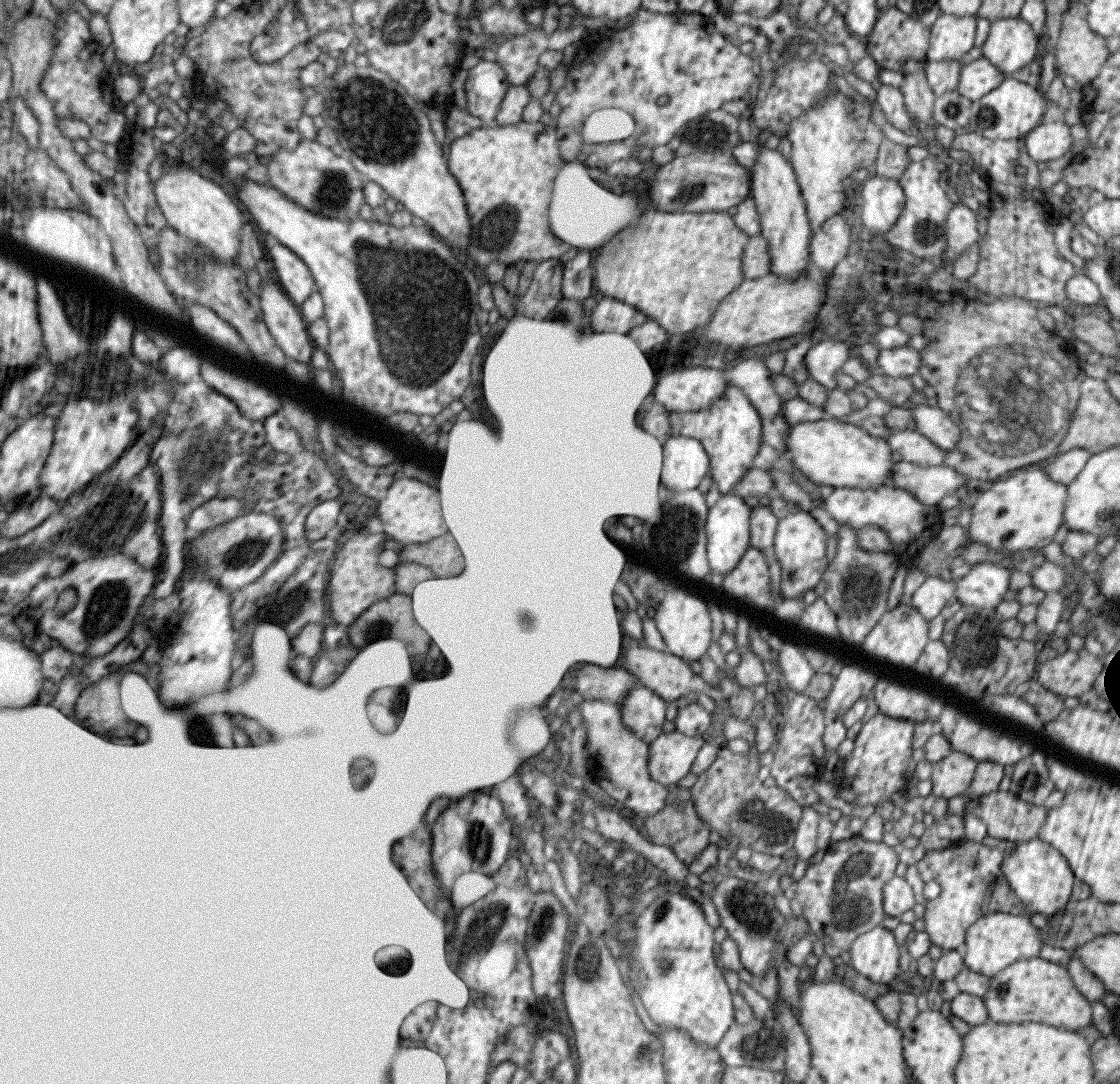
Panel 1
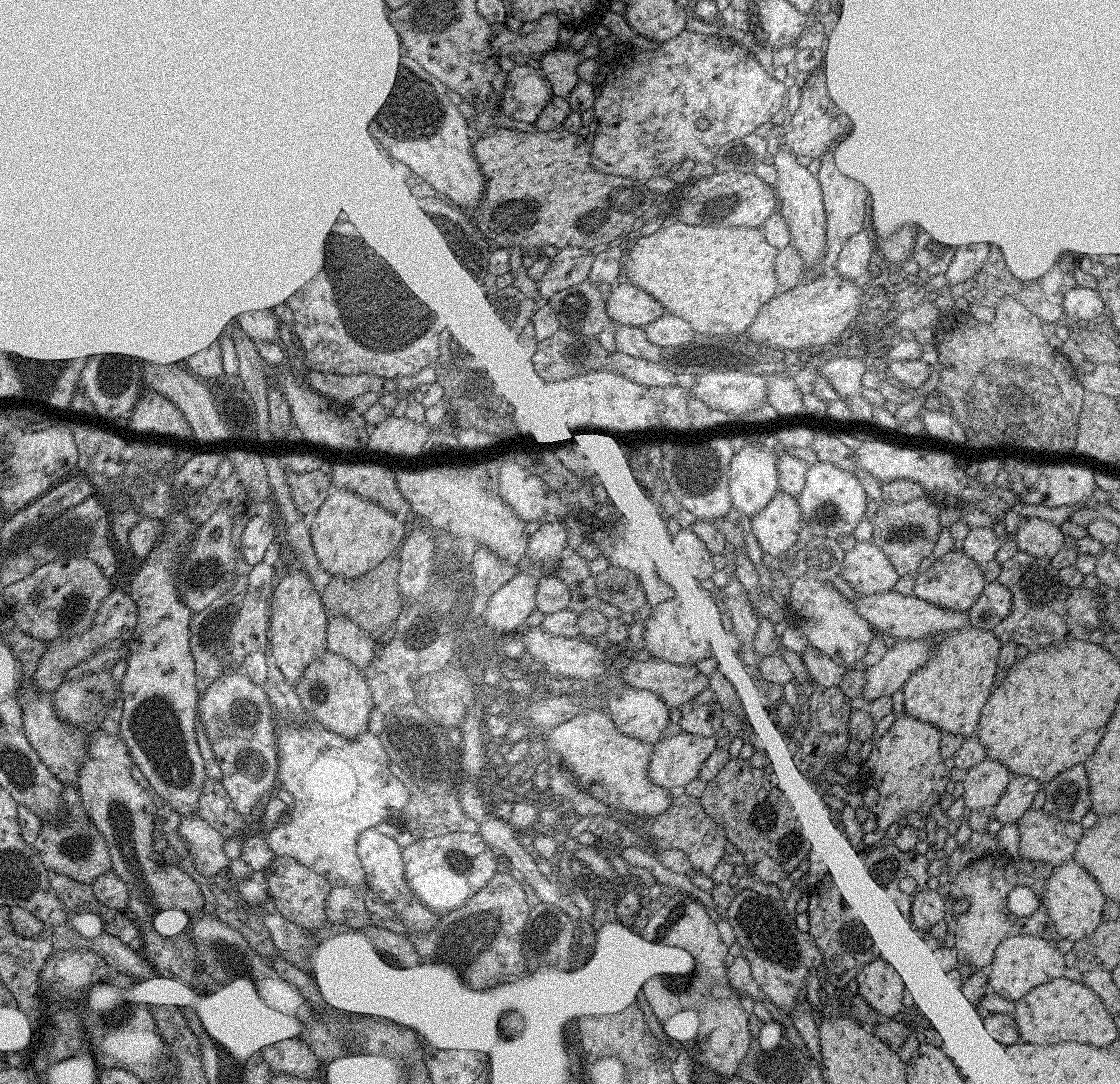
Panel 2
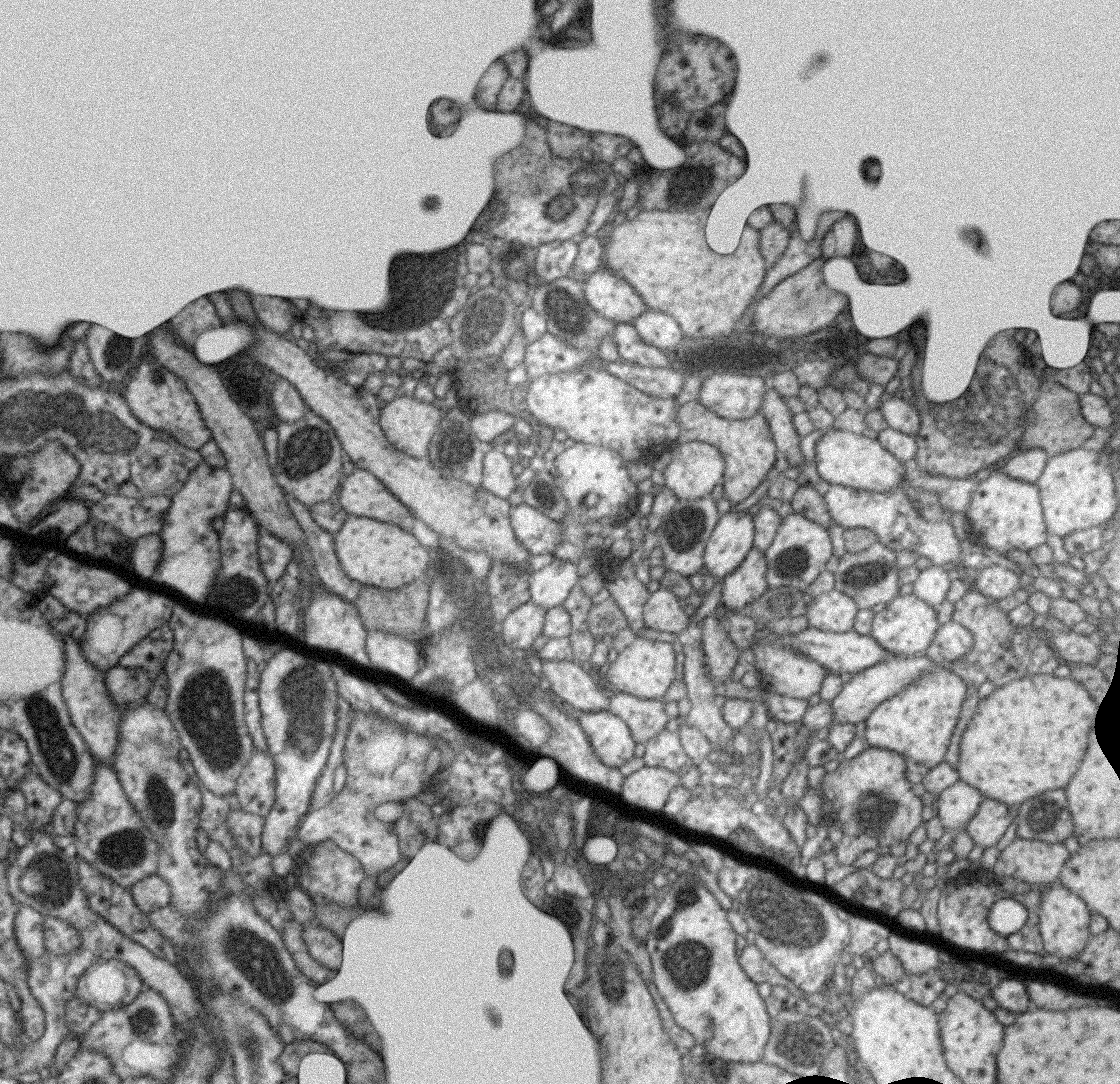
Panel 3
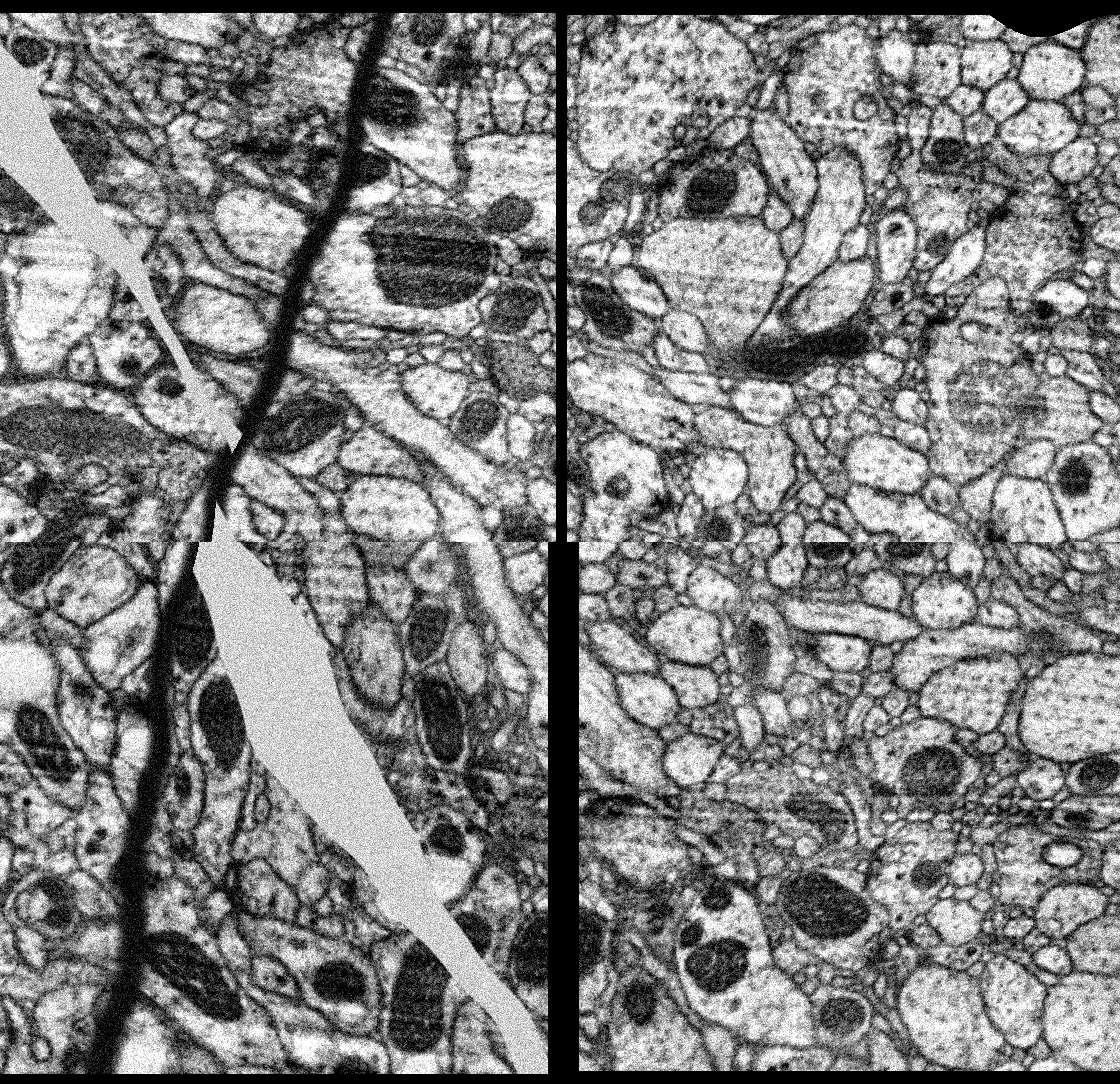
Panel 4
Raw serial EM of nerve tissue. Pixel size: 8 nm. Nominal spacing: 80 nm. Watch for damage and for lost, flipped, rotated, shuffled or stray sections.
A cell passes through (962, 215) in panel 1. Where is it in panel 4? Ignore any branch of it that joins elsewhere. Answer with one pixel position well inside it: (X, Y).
(967, 252)

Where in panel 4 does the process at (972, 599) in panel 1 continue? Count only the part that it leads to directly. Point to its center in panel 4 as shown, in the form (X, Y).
(1037, 560)

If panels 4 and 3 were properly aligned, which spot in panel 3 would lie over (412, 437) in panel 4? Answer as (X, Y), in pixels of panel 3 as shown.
(393, 480)

